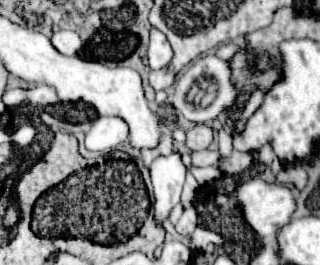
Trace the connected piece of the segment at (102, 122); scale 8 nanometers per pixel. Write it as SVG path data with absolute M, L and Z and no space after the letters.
M100 117L94 121L92 129L86 133L84 145L88 151L110 153L118 145L128 141L128 125L120 117Z

